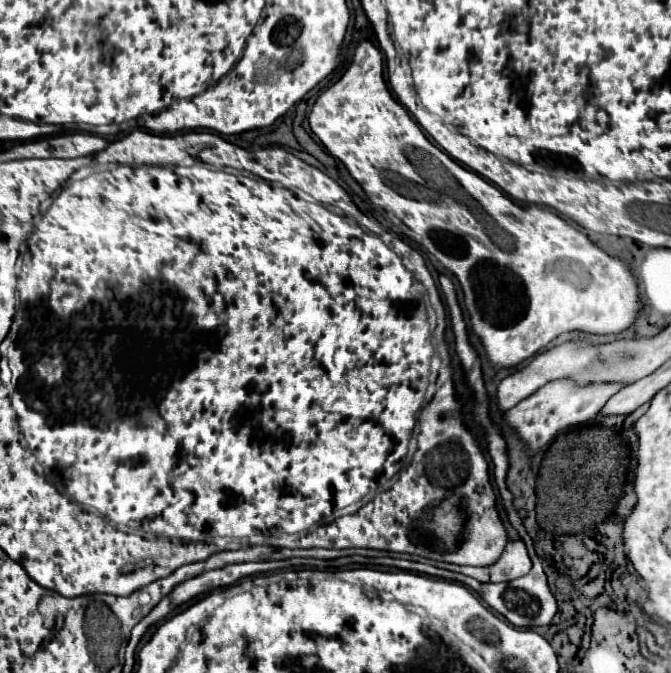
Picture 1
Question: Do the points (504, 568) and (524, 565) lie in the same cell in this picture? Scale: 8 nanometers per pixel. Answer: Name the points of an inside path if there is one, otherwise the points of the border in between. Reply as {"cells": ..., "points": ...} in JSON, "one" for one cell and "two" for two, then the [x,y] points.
{"cells":"one","points":[[515,561]]}

